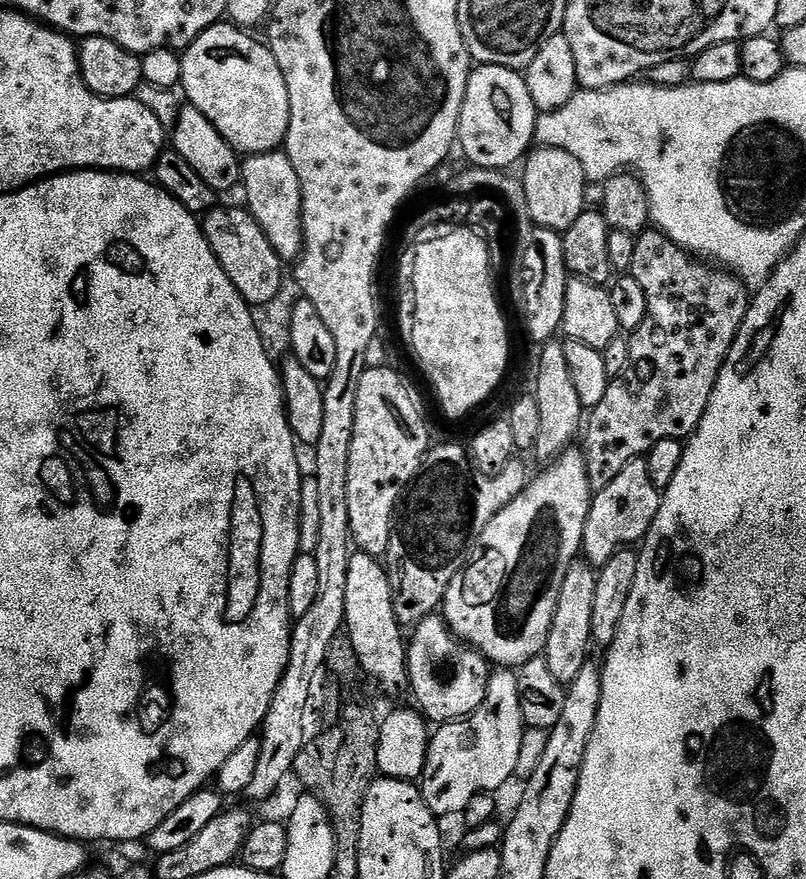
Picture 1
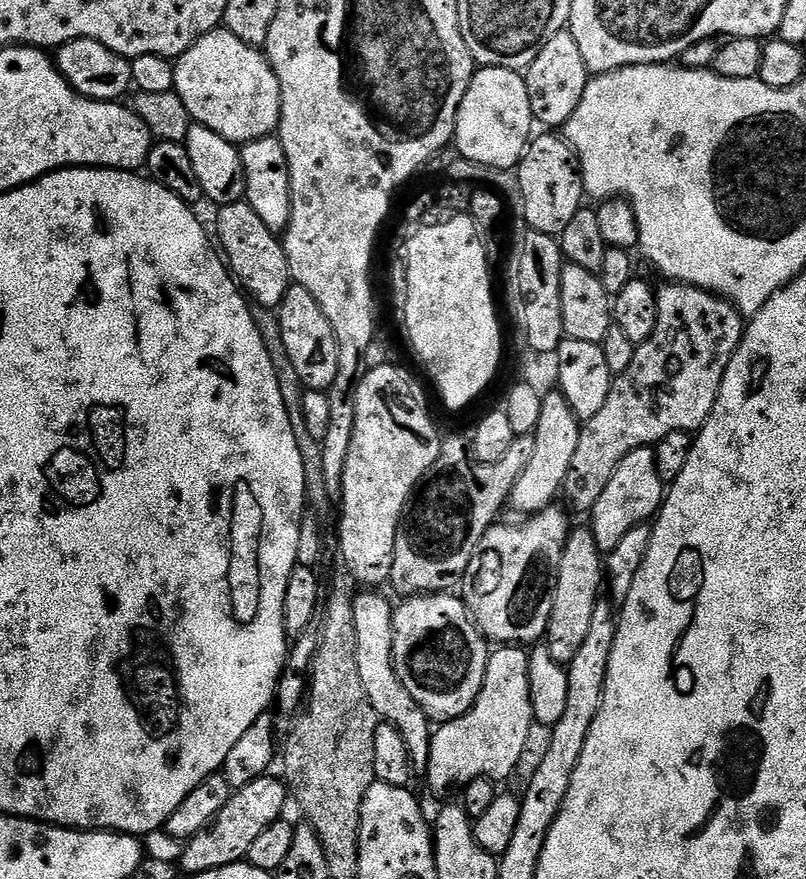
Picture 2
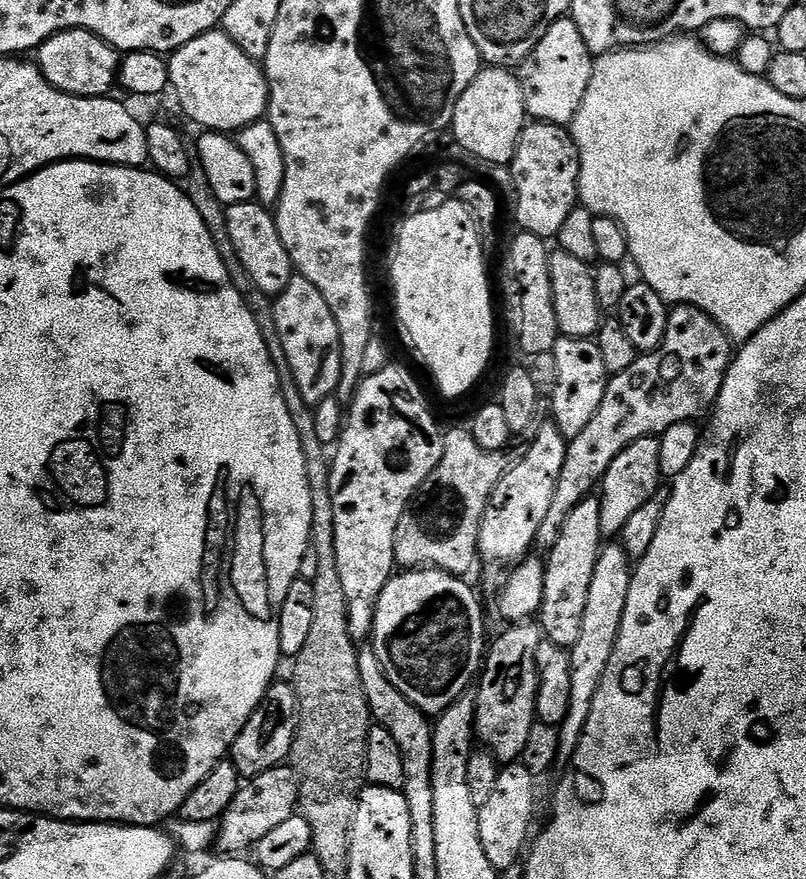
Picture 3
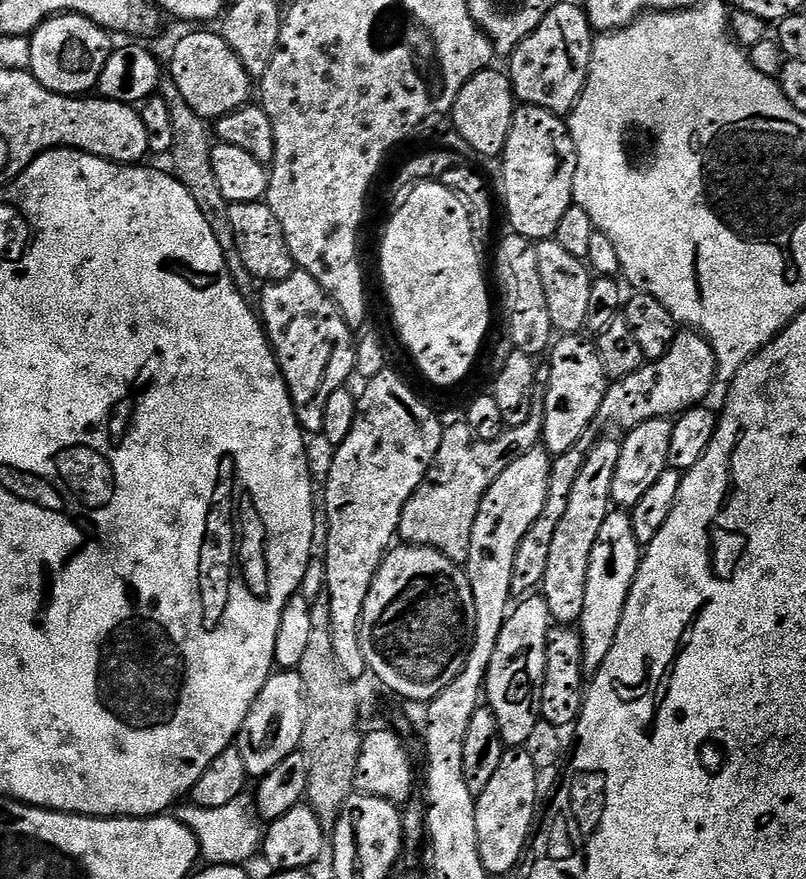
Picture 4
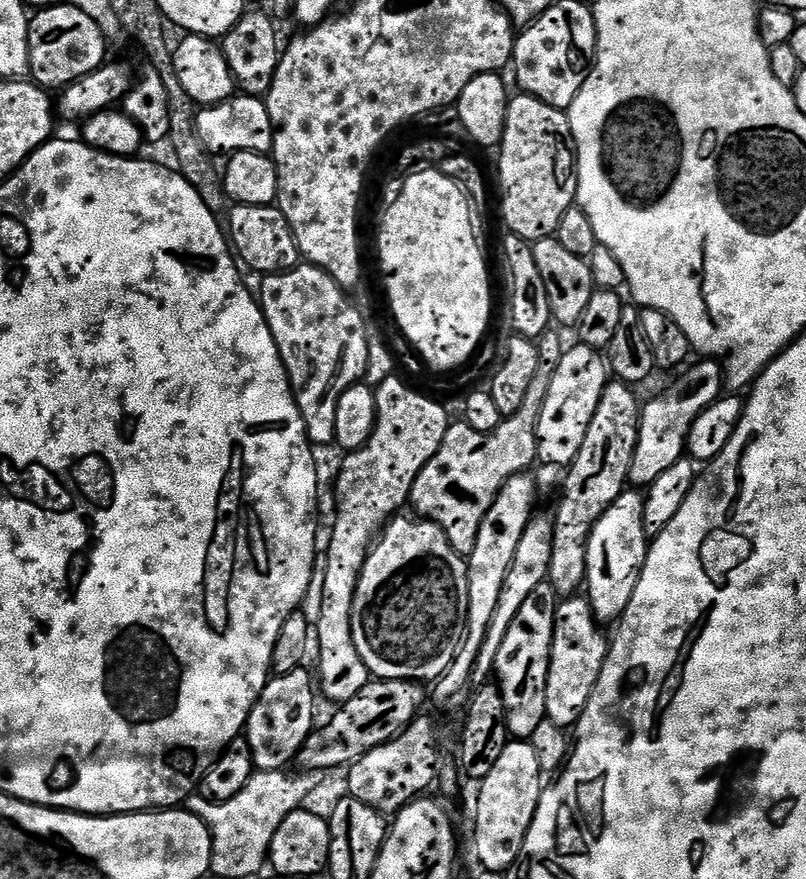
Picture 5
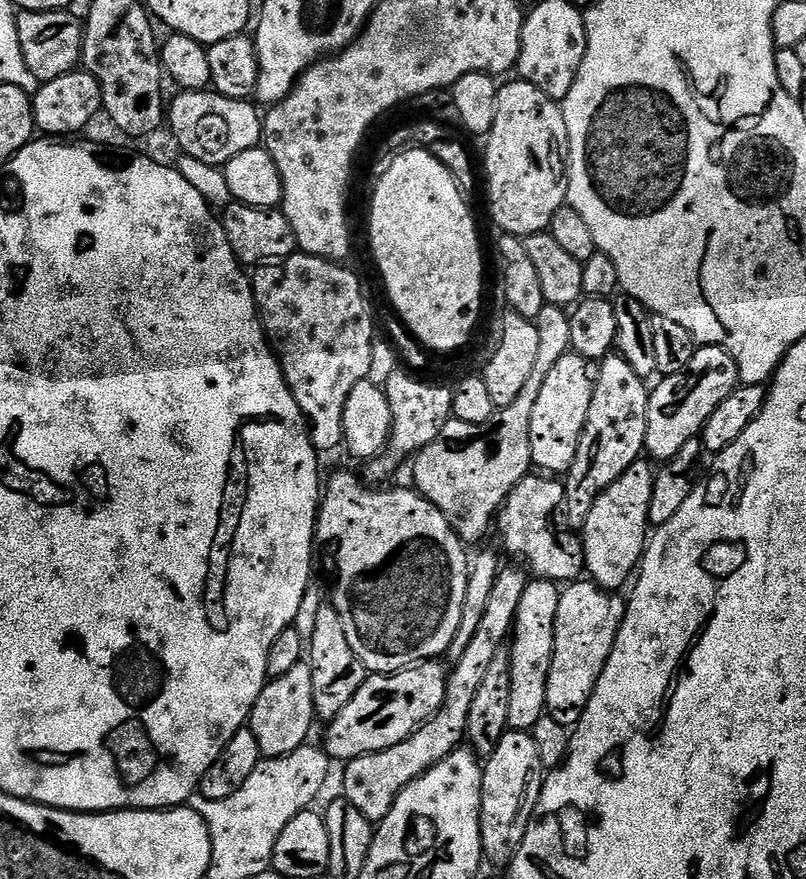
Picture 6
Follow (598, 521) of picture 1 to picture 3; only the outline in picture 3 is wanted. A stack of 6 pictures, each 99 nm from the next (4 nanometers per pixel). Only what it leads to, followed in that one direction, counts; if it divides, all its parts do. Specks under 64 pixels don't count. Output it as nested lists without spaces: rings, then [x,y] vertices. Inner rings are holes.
[[[654,436],[638,438],[638,442],[630,442],[614,462],[610,462],[610,470],[606,470],[604,479],[598,488],[598,499],[602,510],[602,534],[605,538],[619,537],[622,526],[654,493],[661,491],[662,477],[658,466],[659,439]]]

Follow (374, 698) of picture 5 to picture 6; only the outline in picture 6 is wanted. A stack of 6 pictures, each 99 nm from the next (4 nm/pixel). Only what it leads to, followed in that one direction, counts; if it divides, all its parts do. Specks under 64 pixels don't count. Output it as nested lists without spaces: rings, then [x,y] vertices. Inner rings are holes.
[[[439,659],[425,660],[422,664],[413,664],[411,668],[404,668],[401,672],[387,674],[372,674],[365,680],[364,685],[346,702],[342,714],[338,714],[333,720],[327,721],[328,733],[324,736],[322,747],[333,760],[350,761],[362,754],[370,754],[378,750],[389,749],[390,746],[402,742],[414,730],[418,730],[431,716],[442,706],[446,698],[449,669]]]

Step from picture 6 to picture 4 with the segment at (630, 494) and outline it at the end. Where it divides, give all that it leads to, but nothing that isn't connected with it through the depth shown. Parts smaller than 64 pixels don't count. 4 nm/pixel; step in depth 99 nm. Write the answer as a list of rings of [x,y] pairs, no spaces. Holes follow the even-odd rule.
[[[609,511],[602,530],[598,530],[598,542],[590,553],[590,570],[586,573],[586,598],[582,602],[582,614],[578,631],[582,638],[582,662],[584,671],[595,672],[606,662],[614,638],[618,638],[618,625],[622,623],[622,610],[626,610],[626,598],[634,586],[634,578],[640,569],[642,546],[634,534],[632,517],[627,511]]]

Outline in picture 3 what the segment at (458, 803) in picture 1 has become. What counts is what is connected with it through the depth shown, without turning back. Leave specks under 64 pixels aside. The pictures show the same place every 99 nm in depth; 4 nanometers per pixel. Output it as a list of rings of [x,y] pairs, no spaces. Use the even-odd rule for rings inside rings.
[[[516,622],[501,634],[500,640],[491,641],[482,665],[482,675],[478,680],[476,692],[476,734],[485,749],[501,762],[516,762],[524,755],[526,738],[530,738],[530,730],[536,719],[536,688],[540,679],[536,673],[536,655],[542,639],[539,623]]]

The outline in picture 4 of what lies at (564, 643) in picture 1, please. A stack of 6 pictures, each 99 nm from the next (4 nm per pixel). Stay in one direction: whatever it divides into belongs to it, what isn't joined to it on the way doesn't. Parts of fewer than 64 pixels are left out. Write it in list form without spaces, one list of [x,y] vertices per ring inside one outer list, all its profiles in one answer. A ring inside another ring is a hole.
[[[600,439],[588,451],[582,471],[574,482],[574,490],[570,492],[566,515],[562,517],[562,523],[550,546],[542,595],[546,606],[550,606],[550,614],[556,624],[572,626],[579,621],[582,602],[586,598],[586,573],[590,570],[590,553],[594,550],[594,542],[598,542],[598,530],[602,530],[602,522],[606,522],[613,507],[612,487],[615,471],[618,470],[621,441],[608,439]]]

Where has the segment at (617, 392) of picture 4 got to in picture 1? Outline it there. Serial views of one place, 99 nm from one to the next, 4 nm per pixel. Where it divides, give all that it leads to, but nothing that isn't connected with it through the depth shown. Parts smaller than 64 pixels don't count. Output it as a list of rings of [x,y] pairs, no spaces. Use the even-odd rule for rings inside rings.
[[[645,230],[636,236],[630,275],[646,293],[646,322],[631,333],[628,340],[630,362],[626,362],[624,372],[609,379],[602,402],[587,413],[582,428],[582,451],[593,493],[610,486],[610,482],[618,478],[622,466],[647,456],[654,442],[662,442],[662,438],[683,441],[691,437],[704,417],[724,359],[740,333],[750,303],[749,289],[737,277],[711,263],[701,262],[659,230]]]

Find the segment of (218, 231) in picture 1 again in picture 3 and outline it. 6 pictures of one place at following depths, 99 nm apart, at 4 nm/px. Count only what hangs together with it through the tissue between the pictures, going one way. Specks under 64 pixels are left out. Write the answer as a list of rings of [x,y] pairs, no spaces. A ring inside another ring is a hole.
[[[256,200],[227,205],[224,213],[227,247],[232,247],[237,262],[244,267],[244,272],[252,279],[253,286],[258,291],[265,292],[269,298],[280,296],[282,290],[290,286],[294,269],[290,262],[290,254],[286,254],[286,246],[282,246],[275,215]]]

